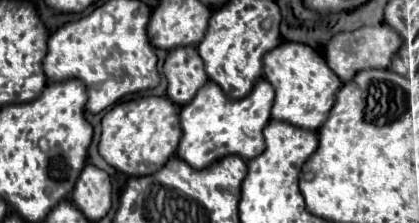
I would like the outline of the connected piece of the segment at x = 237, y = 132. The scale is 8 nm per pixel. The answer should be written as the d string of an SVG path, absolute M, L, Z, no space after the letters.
M259 79L253 91L239 101L231 101L217 83L207 81L197 91L193 101L181 109L183 135L179 141L177 157L183 159L189 167L201 171L227 155L239 155L245 161L261 155L265 151L263 127L271 119L273 97L273 87L265 79Z

